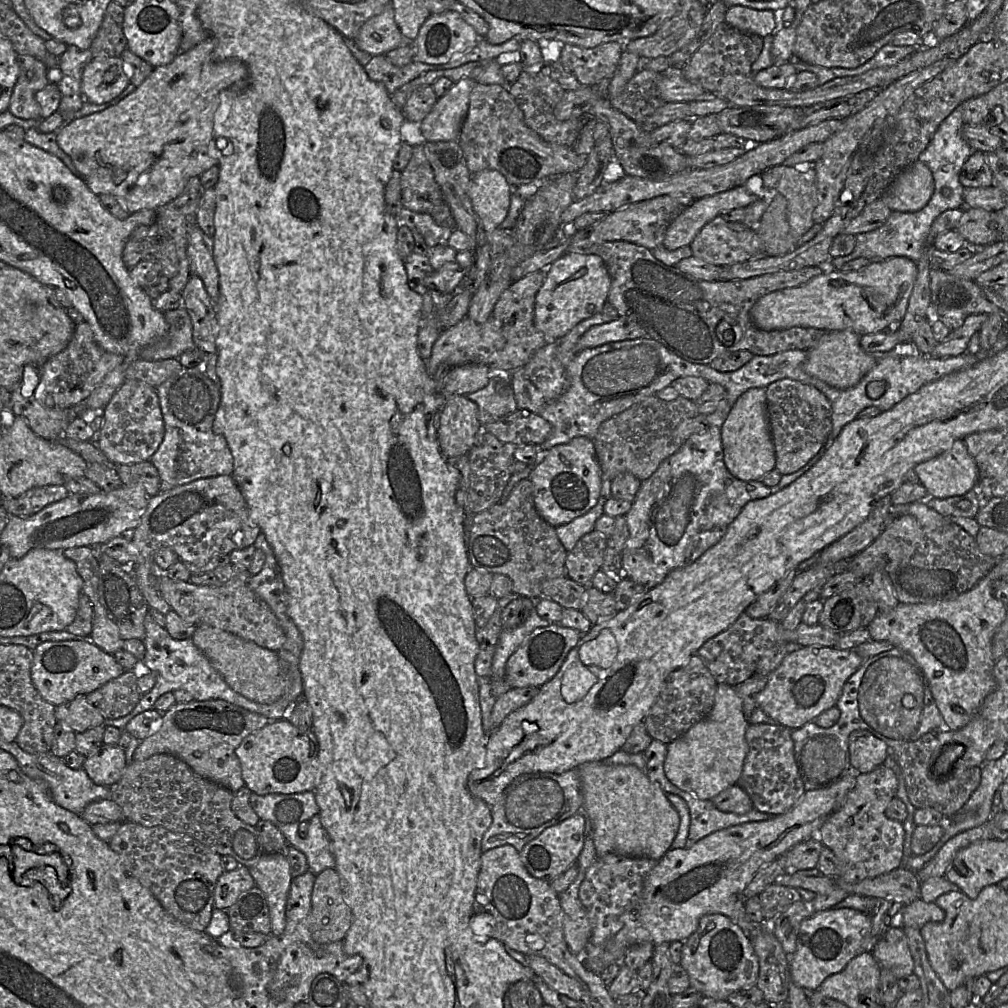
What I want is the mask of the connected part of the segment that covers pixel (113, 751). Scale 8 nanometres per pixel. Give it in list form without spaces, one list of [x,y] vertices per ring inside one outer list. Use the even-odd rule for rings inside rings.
[[[104,744],[96,754],[85,759],[83,769],[94,783],[113,787],[127,766],[124,749],[118,744]]]

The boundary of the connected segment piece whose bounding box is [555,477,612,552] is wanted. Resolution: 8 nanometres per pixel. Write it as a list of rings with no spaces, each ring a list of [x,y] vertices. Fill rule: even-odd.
[[[603,477],[598,501],[586,514],[575,518],[567,524],[555,527],[559,540],[568,552],[575,547],[582,536],[595,530],[595,522],[604,514],[605,502],[612,497],[611,482],[610,479]]]

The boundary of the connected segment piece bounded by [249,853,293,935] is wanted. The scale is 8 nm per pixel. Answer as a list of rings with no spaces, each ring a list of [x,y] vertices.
[[[284,853],[264,854],[249,868],[250,874],[268,901],[271,935],[280,935],[286,926],[286,903],[292,881],[291,869]]]

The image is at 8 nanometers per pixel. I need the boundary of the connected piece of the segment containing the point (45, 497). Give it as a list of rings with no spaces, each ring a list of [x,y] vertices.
[[[64,485],[35,487],[15,498],[3,497],[2,506],[11,516],[28,517],[65,499],[69,494]]]

